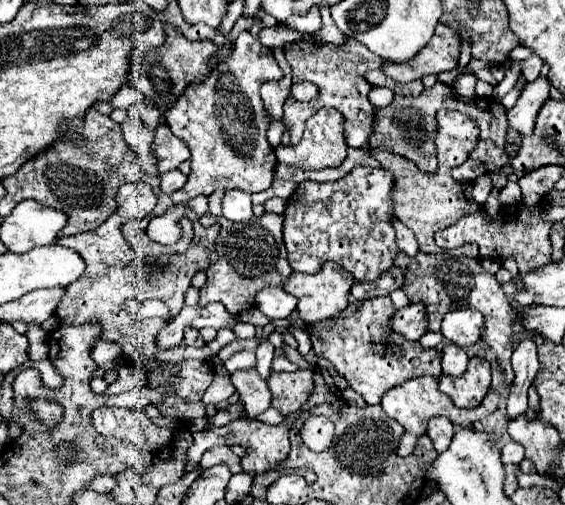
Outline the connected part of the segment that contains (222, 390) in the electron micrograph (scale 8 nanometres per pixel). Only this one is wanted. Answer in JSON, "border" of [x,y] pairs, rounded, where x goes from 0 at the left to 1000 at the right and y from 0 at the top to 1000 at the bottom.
{"border":[[[398,727],[382,729],[379,735],[382,739],[377,758],[370,764],[358,790],[366,814],[365,828],[377,826],[384,818],[384,812],[375,808],[381,794],[398,794],[416,776],[416,768],[407,754],[405,737]]]}

